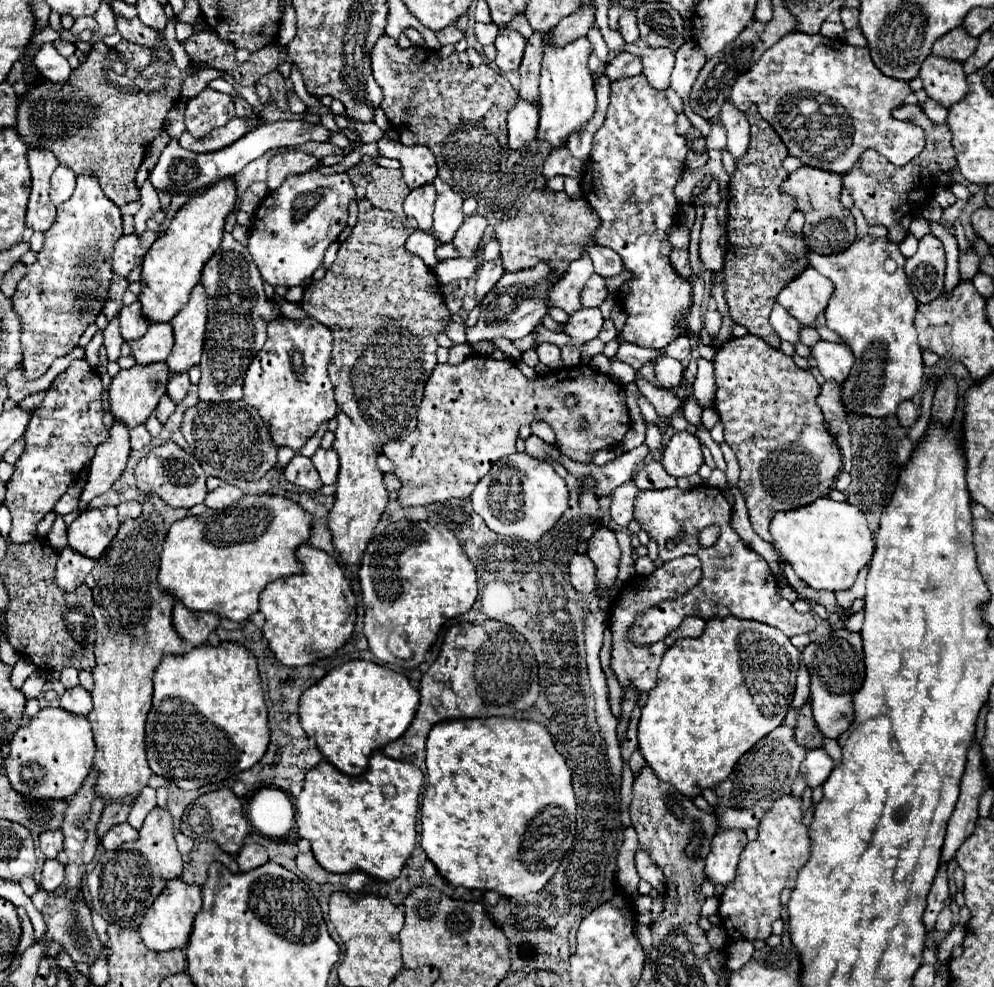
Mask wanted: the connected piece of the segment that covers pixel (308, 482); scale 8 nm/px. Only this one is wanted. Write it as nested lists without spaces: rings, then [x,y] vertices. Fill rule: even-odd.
[[[295,456],[283,470],[285,478],[291,482],[291,484],[297,484],[305,490],[311,490],[311,492],[319,492],[323,482],[315,470],[315,466],[311,464],[311,458],[305,458],[305,456]]]

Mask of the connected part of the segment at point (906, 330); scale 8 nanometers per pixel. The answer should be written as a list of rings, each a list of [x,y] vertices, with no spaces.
[[[863,236],[857,242],[853,242],[845,252],[833,254],[833,256],[821,256],[811,254],[809,256],[811,266],[815,266],[823,276],[827,276],[835,284],[835,292],[829,300],[829,306],[825,310],[827,326],[837,332],[841,338],[847,340],[847,346],[855,354],[855,366],[845,380],[843,388],[843,404],[847,410],[867,416],[885,418],[887,414],[895,414],[899,402],[911,400],[915,394],[923,388],[925,368],[921,360],[921,348],[917,344],[917,332],[915,332],[915,312],[917,312],[917,300],[913,298],[907,278],[905,278],[905,256],[899,252],[899,246],[889,242],[887,238],[873,238]]]

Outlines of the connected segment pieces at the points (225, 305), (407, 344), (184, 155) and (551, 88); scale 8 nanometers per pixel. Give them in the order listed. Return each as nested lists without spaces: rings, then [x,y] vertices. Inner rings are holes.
[[[229,232],[213,258],[205,264],[201,284],[207,292],[207,332],[201,356],[199,400],[241,400],[245,372],[267,340],[267,324],[281,316],[279,304],[271,302],[263,292],[263,280],[253,264],[249,250],[241,246]]]
[[[359,198],[357,202],[359,202],[359,222],[357,222],[355,228],[351,230],[351,234],[341,242],[341,248],[339,248],[339,252],[337,252],[337,258],[335,258],[335,262],[327,268],[325,276],[323,276],[319,282],[315,282],[313,286],[305,288],[303,298],[299,300],[299,306],[305,310],[305,314],[307,314],[309,318],[315,318],[315,320],[321,322],[323,326],[327,326],[327,328],[331,330],[331,334],[333,334],[333,340],[335,340],[335,342],[333,342],[331,360],[329,360],[329,378],[331,378],[333,392],[335,392],[335,402],[337,402],[337,408],[339,408],[339,410],[337,410],[337,416],[335,416],[337,422],[339,422],[339,426],[337,426],[337,430],[335,430],[335,444],[333,444],[333,448],[335,448],[337,454],[339,454],[341,466],[339,466],[339,478],[337,478],[335,506],[333,506],[333,510],[331,510],[327,522],[329,522],[329,530],[333,532],[333,546],[335,546],[335,550],[339,552],[341,560],[345,562],[345,572],[347,572],[347,578],[349,578],[351,582],[357,578],[357,570],[359,570],[359,564],[361,564],[361,558],[363,558],[363,550],[367,548],[367,544],[369,544],[369,540],[371,540],[371,536],[373,536],[373,530],[375,530],[375,526],[377,526],[377,522],[379,522],[379,518],[381,518],[381,514],[383,514],[383,510],[385,510],[385,506],[387,506],[387,500],[389,500],[389,498],[387,498],[387,488],[385,488],[385,484],[383,484],[383,472],[381,472],[379,466],[377,466],[377,456],[381,454],[383,444],[393,442],[393,440],[399,440],[399,438],[405,438],[409,432],[415,430],[415,414],[417,414],[419,404],[421,404],[423,388],[425,388],[425,384],[427,384],[427,380],[429,380],[429,372],[433,372],[433,368],[437,366],[437,354],[435,354],[437,348],[439,348],[437,336],[439,336],[441,332],[447,330],[447,324],[449,324],[449,320],[451,320],[449,310],[447,310],[445,300],[443,300],[443,294],[441,294],[441,288],[439,288],[439,282],[437,282],[433,270],[427,268],[425,262],[423,262],[419,256],[411,254],[411,252],[405,248],[407,230],[405,230],[405,226],[403,226],[401,218],[399,218],[397,214],[393,214],[393,212],[375,208],[367,198]]]
[[[283,120],[283,122],[271,122],[271,124],[261,124],[257,130],[247,132],[243,138],[239,138],[237,142],[233,142],[231,146],[217,150],[217,152],[209,152],[209,154],[197,154],[197,152],[189,152],[183,150],[179,146],[177,140],[171,140],[169,146],[161,152],[159,164],[153,168],[151,172],[151,182],[157,190],[161,190],[167,196],[177,196],[183,194],[187,190],[187,186],[191,186],[191,192],[215,184],[227,176],[235,176],[237,172],[241,172],[249,162],[257,160],[259,156],[263,156],[269,150],[275,148],[293,148],[297,144],[305,144],[309,140],[313,142],[329,142],[331,138],[331,130],[327,130],[323,124],[309,124],[303,120]]]
[[[587,36],[567,44],[563,48],[555,46],[551,42],[545,42],[545,46],[543,46],[541,84],[539,84],[539,104],[541,104],[539,138],[547,140],[553,148],[565,146],[569,134],[579,130],[595,112],[593,76],[587,66],[591,52],[593,52],[593,46]]]

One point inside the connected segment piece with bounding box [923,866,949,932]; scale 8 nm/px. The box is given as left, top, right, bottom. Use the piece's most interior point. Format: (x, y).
(938, 898)

